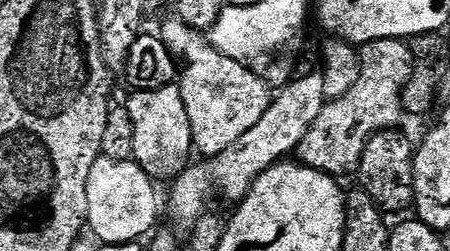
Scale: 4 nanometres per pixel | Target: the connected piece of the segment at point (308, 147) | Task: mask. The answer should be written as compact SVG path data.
M380 39L362 44L357 51L359 75L345 96L326 102L316 121L296 148L300 162L327 175L342 177L356 168L362 150L370 136L382 130L390 130L403 117L400 103L402 87L408 82L413 57L406 42L398 39Z

